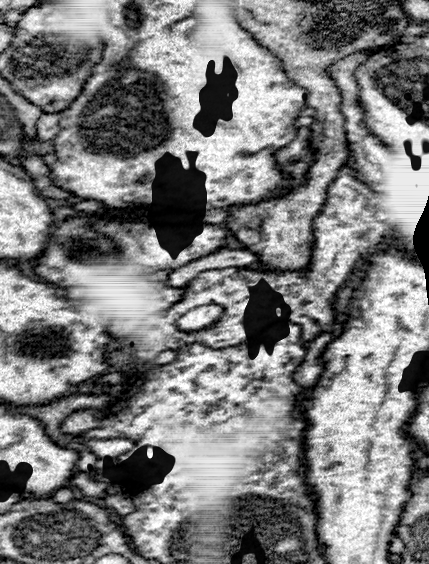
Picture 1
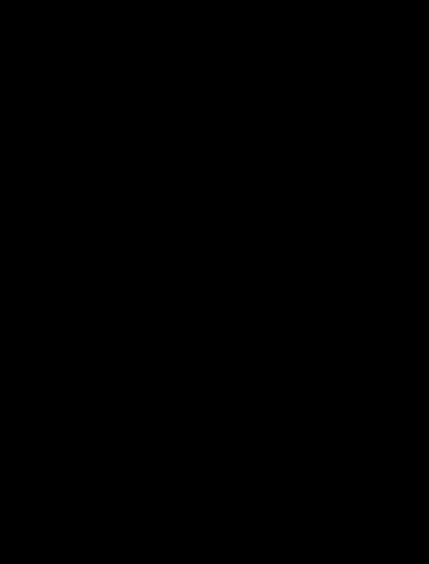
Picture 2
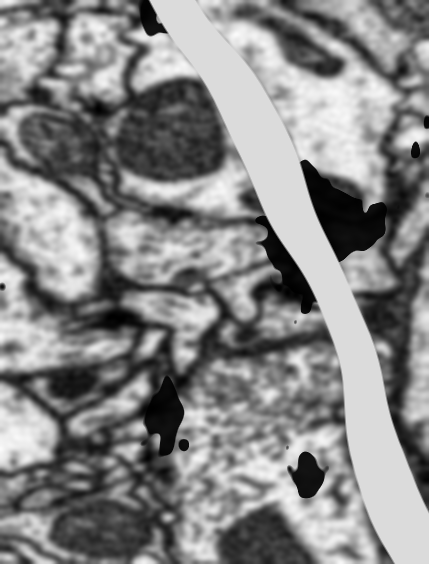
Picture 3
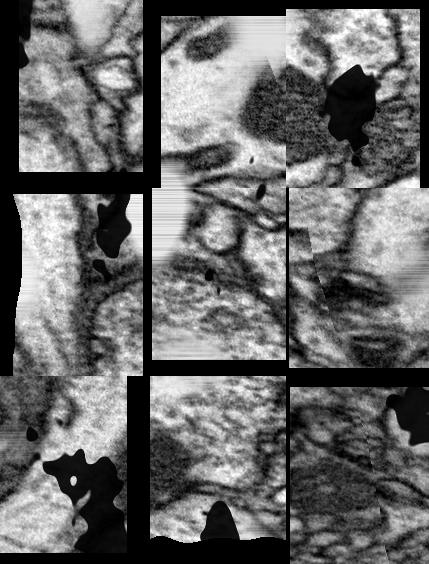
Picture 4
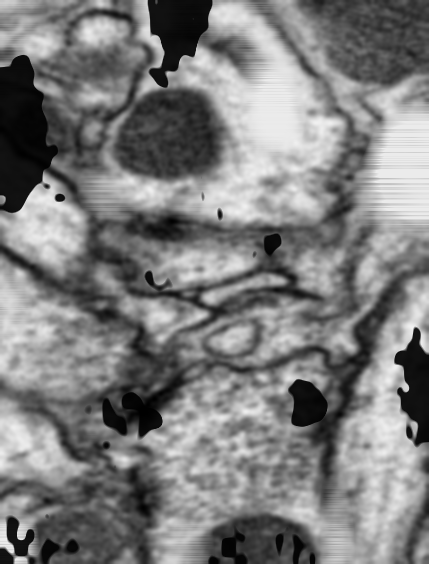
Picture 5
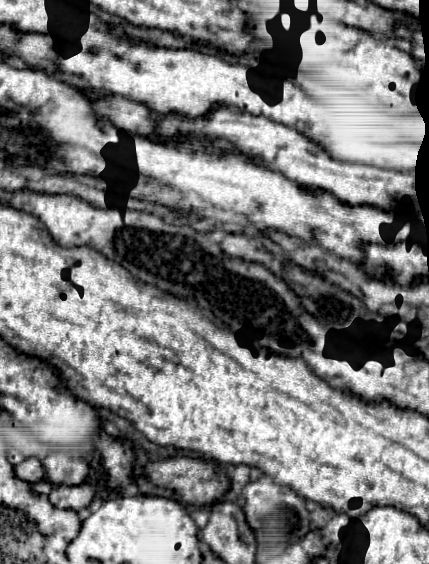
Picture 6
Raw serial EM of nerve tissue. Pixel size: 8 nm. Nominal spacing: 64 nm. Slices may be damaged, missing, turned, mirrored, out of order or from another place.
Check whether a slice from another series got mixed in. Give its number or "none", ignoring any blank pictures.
6

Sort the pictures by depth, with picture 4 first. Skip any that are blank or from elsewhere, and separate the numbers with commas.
4, 3, 5, 1

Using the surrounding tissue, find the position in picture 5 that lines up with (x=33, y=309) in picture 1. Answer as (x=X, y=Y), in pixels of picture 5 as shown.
(x=62, y=318)

